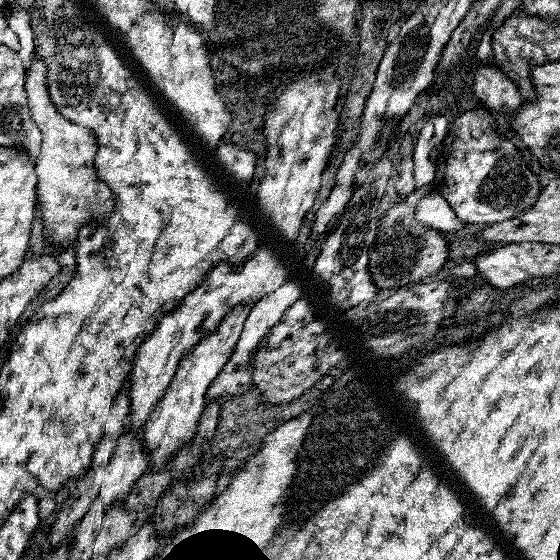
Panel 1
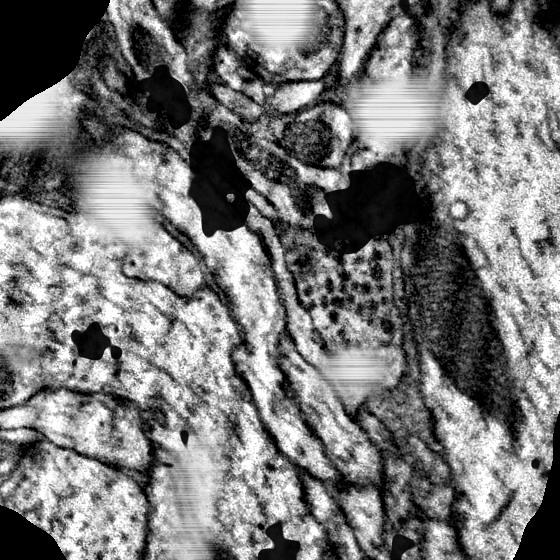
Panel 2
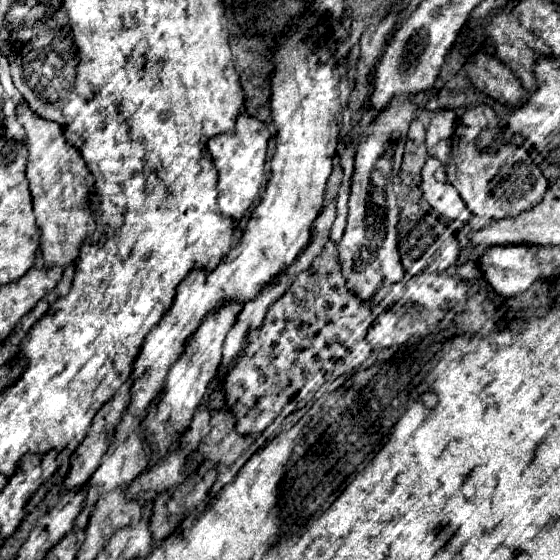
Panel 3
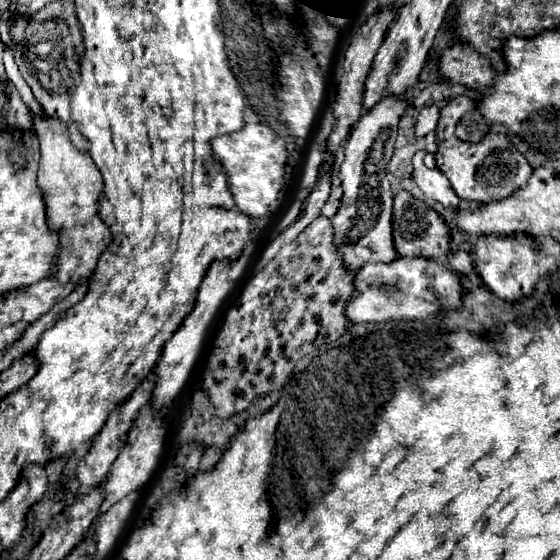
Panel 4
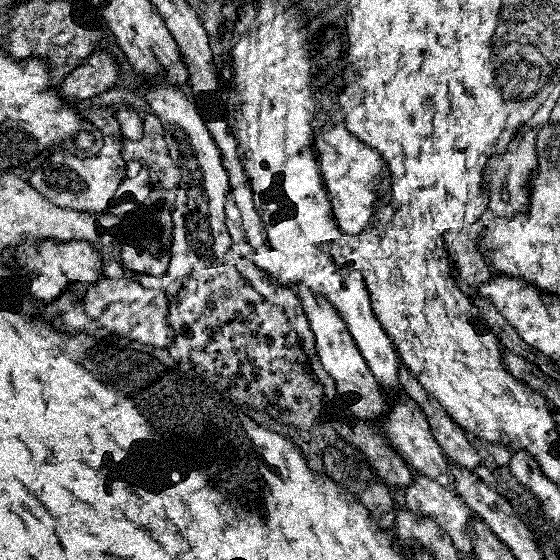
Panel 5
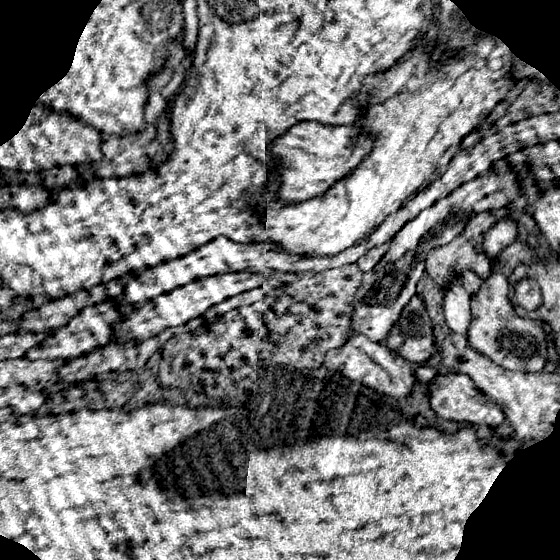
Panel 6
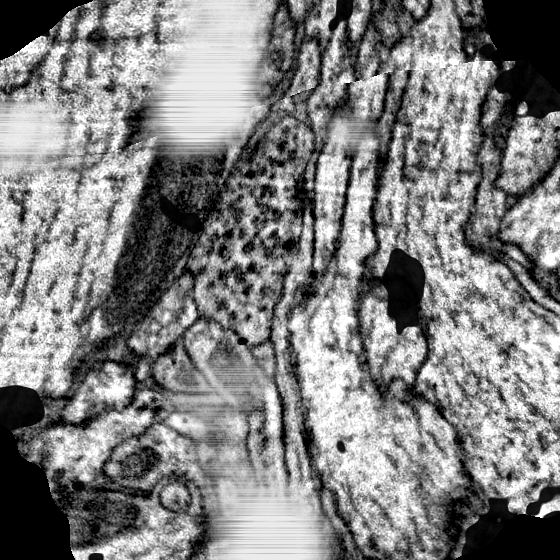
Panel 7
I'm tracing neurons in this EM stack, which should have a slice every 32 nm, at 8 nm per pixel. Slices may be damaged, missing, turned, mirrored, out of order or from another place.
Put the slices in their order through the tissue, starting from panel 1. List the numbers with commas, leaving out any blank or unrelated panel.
1, 2, 3, 4, 5, 6, 7

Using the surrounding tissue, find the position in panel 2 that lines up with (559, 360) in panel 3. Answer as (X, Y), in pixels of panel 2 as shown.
(488, 77)

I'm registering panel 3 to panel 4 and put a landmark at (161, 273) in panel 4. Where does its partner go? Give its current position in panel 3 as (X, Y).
(142, 270)

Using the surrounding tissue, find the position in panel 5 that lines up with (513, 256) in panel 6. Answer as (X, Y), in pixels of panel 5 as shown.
(110, 127)

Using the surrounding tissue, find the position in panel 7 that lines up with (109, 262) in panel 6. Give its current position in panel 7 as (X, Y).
(408, 135)

